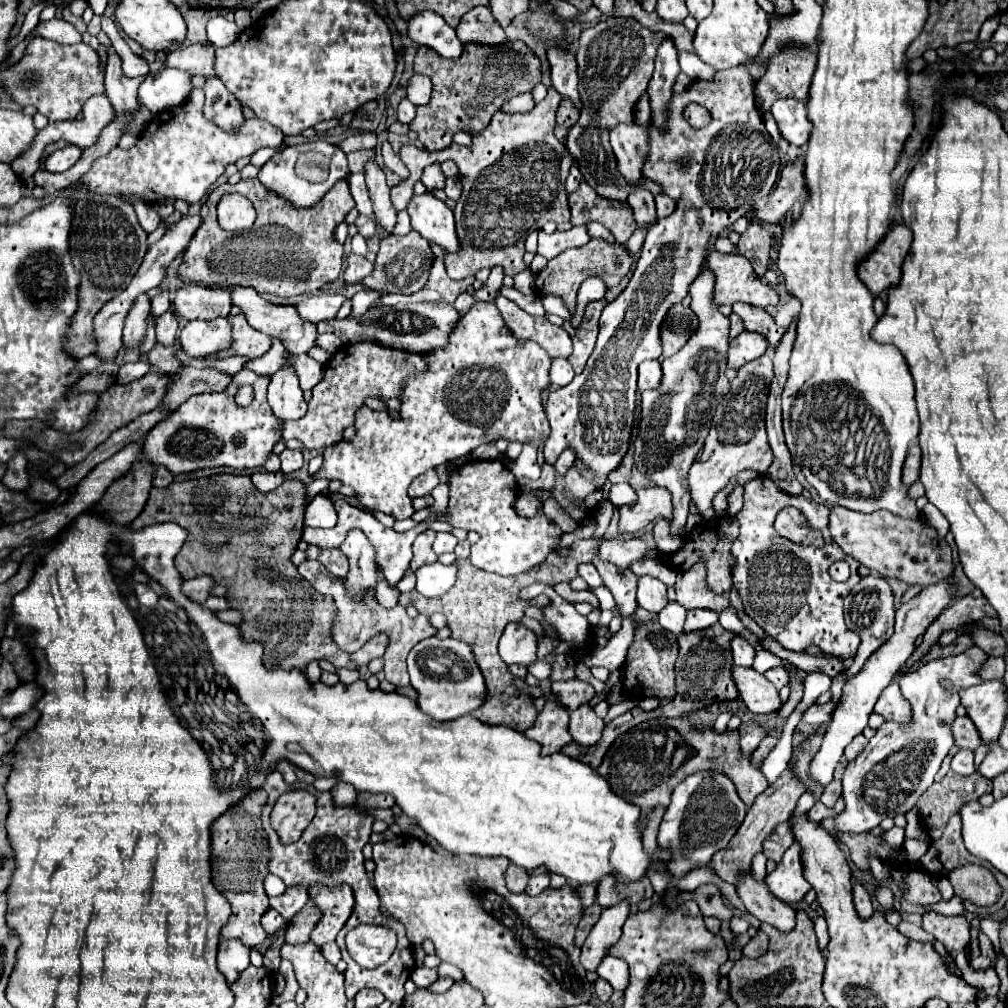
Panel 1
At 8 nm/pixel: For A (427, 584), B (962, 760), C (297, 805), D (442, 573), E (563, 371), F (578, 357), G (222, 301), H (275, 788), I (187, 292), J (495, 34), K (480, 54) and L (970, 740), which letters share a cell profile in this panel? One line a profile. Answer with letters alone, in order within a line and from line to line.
A D
B
C
E
F
G I
H
J
K
L

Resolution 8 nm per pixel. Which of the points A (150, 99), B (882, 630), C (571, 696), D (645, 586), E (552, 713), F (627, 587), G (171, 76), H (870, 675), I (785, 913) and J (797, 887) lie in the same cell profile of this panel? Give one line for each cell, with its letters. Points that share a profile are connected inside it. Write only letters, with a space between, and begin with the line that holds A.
A G
B
C
D
E
F
H
I
J

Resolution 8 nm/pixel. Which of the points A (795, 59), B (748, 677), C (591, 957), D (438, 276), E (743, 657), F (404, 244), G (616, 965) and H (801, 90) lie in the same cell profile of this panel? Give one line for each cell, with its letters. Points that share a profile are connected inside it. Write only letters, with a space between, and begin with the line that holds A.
A H
B
C
D
E
F
G

